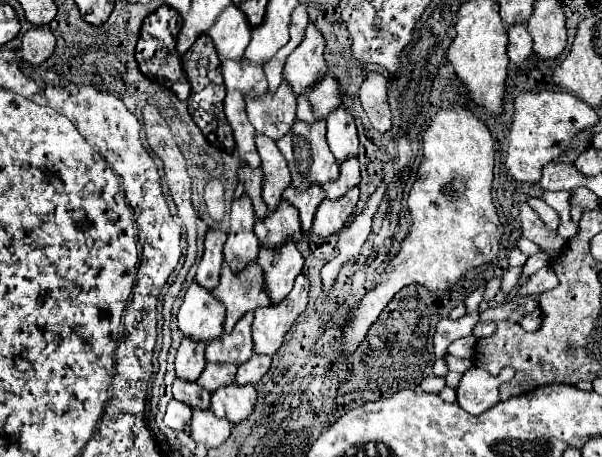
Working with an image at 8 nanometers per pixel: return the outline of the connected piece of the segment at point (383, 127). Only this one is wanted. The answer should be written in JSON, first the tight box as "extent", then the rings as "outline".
{"extent":[359,73,391,133],"outline":[[[369,73],[359,91],[361,105],[379,133],[387,133],[391,129],[391,109],[387,103],[387,81],[379,73]]]}

